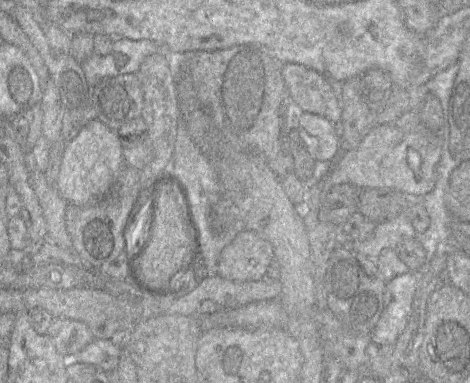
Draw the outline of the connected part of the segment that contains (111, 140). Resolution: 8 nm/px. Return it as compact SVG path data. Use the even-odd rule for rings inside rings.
M93 119L81 127L74 139L65 143L56 188L68 204L93 204L106 196L123 165L121 138L116 131L109 129L98 119Z

